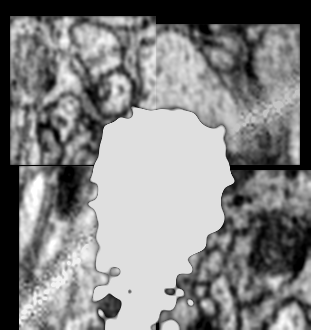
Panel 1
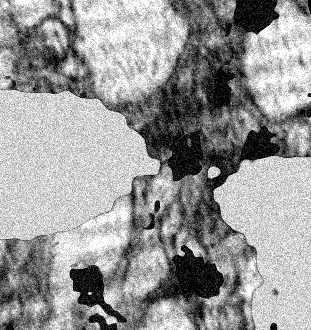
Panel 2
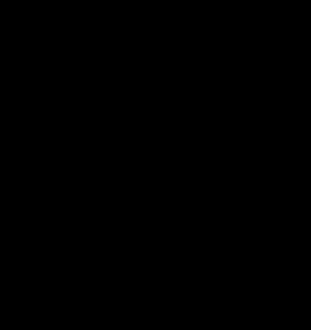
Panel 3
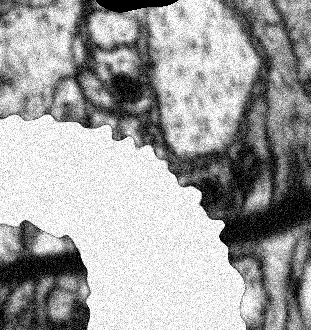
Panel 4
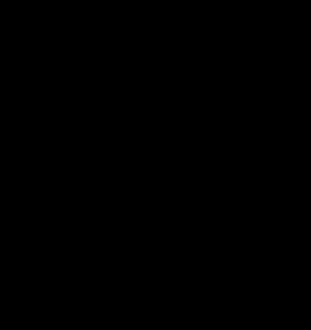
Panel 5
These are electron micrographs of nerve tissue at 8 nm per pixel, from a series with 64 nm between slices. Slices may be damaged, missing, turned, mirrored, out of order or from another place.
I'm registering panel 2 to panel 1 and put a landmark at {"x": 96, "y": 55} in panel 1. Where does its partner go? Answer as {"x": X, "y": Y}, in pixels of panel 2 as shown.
{"x": 26, "y": 6}

